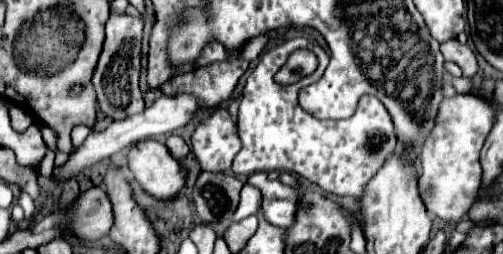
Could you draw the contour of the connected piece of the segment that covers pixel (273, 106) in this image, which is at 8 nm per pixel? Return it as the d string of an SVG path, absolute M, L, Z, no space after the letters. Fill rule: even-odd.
M296 38L264 52L258 66L246 80L238 108L238 136L242 148L232 164L234 174L250 176L254 172L272 170L290 172L318 185L328 194L352 198L362 196L362 190L374 176L374 170L378 170L386 156L396 148L394 124L384 104L370 94L360 98L354 116L346 120L318 120L304 112L298 106L298 90L310 82L316 82L326 66L328 54L316 42L306 38ZM298 48L306 48L318 56L316 72L290 86L276 84L274 74L288 60L290 52Z

